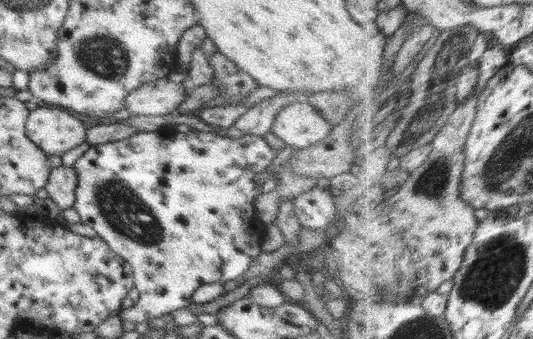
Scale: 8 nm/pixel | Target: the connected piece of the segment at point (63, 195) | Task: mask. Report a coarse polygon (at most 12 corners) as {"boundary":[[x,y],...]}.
{"boundary":[[72,166],[50,171],[44,189],[58,209],[74,206],[76,173]]}

